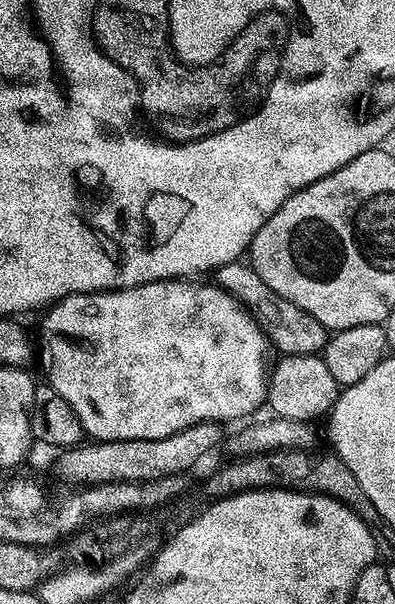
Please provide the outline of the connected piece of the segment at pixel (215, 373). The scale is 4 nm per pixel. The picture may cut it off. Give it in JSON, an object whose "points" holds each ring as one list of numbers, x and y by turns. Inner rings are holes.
{"points":[[160,279,157,283,143,283,137,287,123,287,120,291,94,291,91,293,73,293,67,295,65,299,59,299,56,303,51,304,43,312,44,320,40,323,40,347,38,343,38,355,48,362,48,379,46,379,47,386,53,387,59,393,66,405,70,405,70,409,74,409,74,413,78,417,78,421,84,427,85,436,91,437,96,441,118,441,119,439,161,439,162,437,170,437,174,433,178,433,182,429,186,429,195,423,214,423,217,421,225,421,224,419,244,419,247,415,252,415,261,406,265,406,268,397,268,381,269,376,264,371,264,354,270,351,270,344,265,339,263,333,260,331,259,325,250,318,247,311,240,306,236,300,232,299,220,287,209,285,209,287,195,287,195,282,181,281,179,279]]}

